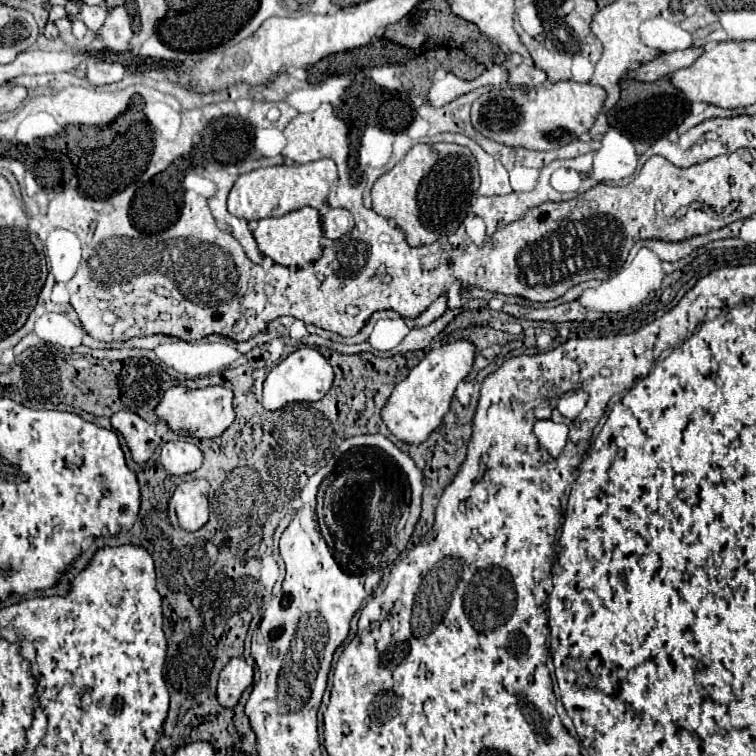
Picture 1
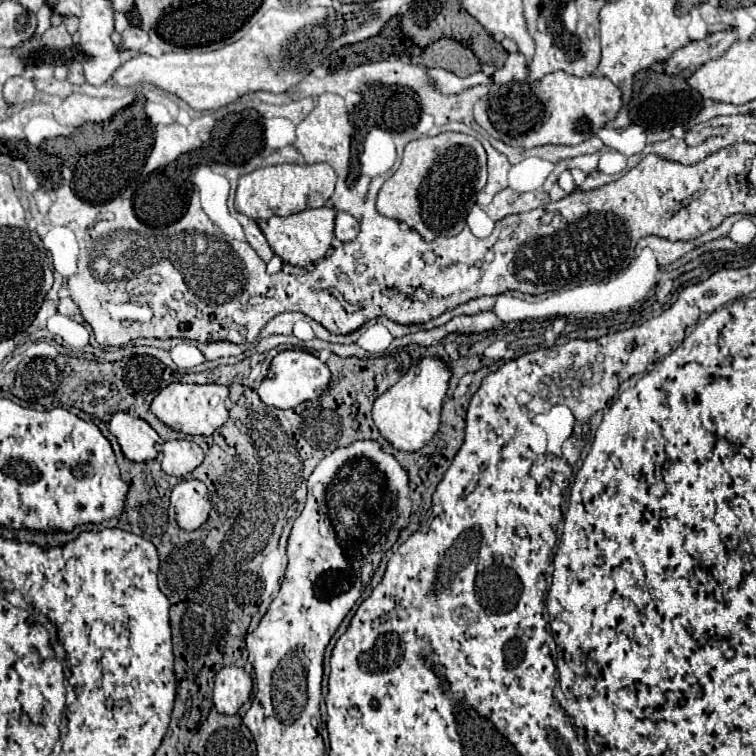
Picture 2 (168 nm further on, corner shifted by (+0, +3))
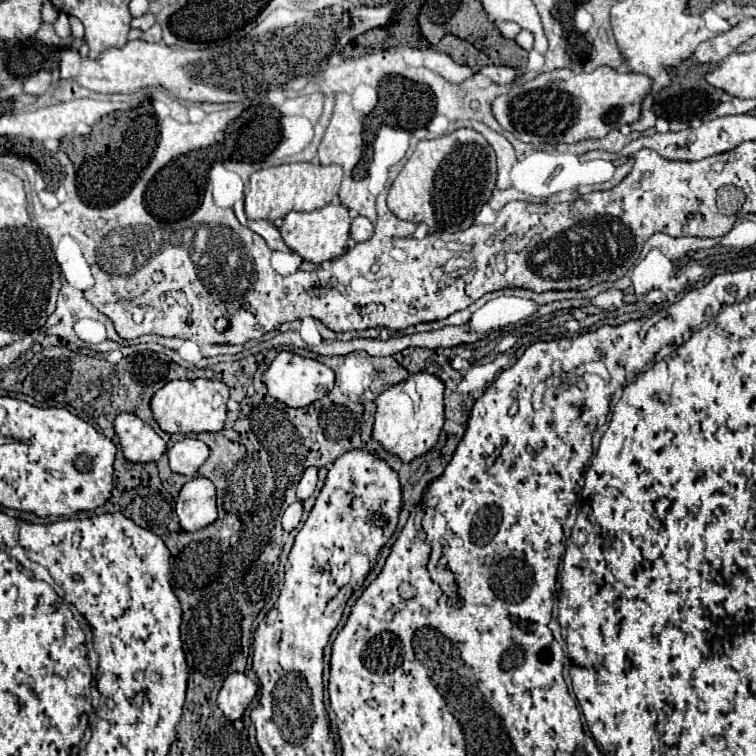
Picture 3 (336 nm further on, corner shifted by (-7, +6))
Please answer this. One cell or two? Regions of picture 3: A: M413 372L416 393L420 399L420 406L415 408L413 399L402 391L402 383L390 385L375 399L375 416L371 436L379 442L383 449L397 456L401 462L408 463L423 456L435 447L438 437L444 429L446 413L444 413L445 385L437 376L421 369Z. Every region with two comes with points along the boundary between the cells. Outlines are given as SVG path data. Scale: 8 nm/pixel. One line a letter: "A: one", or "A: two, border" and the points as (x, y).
A: one

